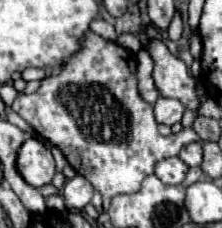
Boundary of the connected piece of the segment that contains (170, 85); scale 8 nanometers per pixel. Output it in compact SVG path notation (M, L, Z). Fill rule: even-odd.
M148 38L144 48L150 52L150 56L154 60L152 76L154 76L160 96L176 98L186 108L196 110L200 106L198 96L204 90L196 88L196 78L192 78L190 72L184 70L182 60L178 60L174 54L170 54L166 44L156 38Z

